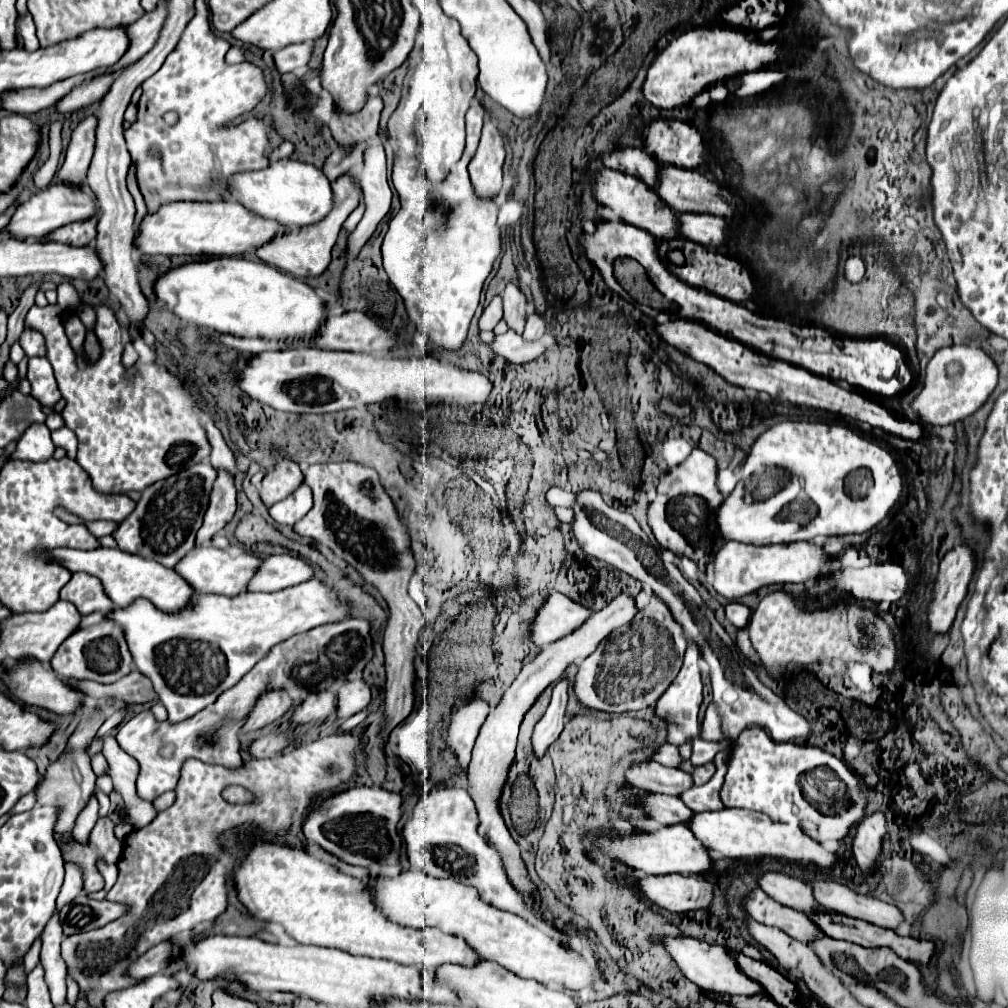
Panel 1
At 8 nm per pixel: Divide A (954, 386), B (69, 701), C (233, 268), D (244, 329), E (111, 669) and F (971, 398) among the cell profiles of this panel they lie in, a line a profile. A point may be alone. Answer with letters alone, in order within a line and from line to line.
A F
B
C D
E

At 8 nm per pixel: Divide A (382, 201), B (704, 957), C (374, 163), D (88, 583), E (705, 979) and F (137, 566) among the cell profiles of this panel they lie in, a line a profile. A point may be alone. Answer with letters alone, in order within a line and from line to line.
A C
B E
D
F

